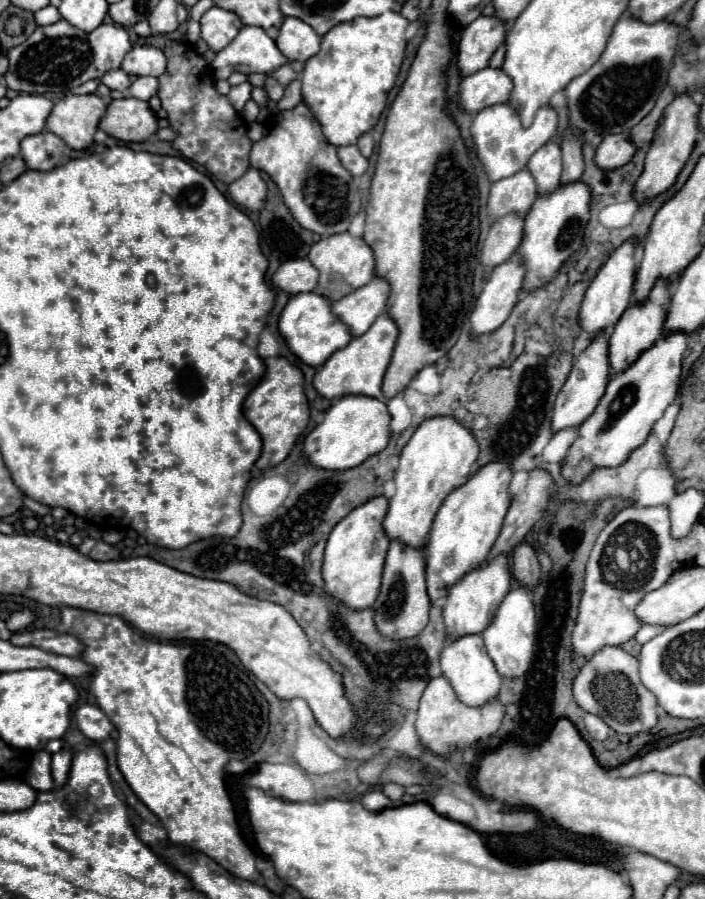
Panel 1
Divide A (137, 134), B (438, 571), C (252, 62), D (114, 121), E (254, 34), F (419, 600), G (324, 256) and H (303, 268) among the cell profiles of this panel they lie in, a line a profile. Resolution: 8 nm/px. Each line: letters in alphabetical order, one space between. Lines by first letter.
A D
B
C E
F
G
H

